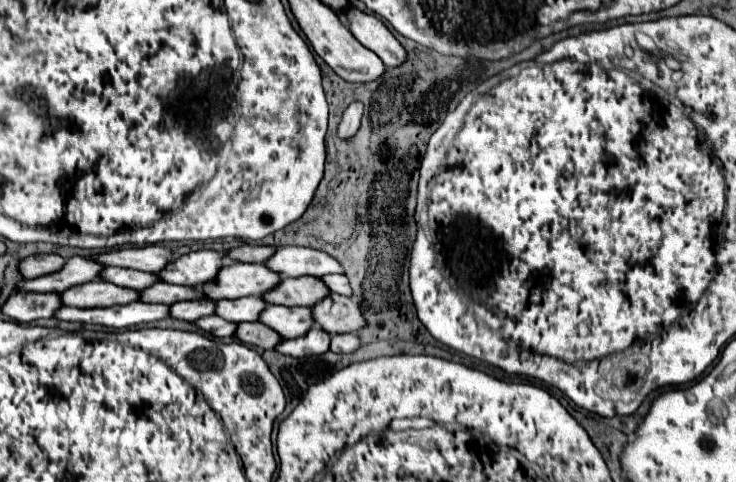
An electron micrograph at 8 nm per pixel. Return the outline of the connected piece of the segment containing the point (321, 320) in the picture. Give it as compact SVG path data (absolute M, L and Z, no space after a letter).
M330 294L312 306L312 318L328 334L358 332L364 326L360 306L352 298L340 294Z

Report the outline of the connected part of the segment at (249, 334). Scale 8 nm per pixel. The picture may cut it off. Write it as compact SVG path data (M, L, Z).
M242 322L236 326L234 340L264 348L264 350L272 350L280 340L280 336L274 334L274 330L270 330L268 326L260 326L260 322Z

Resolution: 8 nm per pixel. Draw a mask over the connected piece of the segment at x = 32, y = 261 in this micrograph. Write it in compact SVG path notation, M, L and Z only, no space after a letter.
M34 254L34 256L28 256L24 258L20 264L18 264L18 270L22 274L22 278L38 278L38 276L44 276L44 274L52 274L56 270L60 270L64 266L64 258L58 256L58 254Z

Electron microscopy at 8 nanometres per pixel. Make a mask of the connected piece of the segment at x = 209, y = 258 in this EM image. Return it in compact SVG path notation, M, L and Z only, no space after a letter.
M214 250L190 252L190 254L170 260L160 272L156 272L156 276L166 284L202 286L216 278L222 266L222 258L224 254L214 252Z

